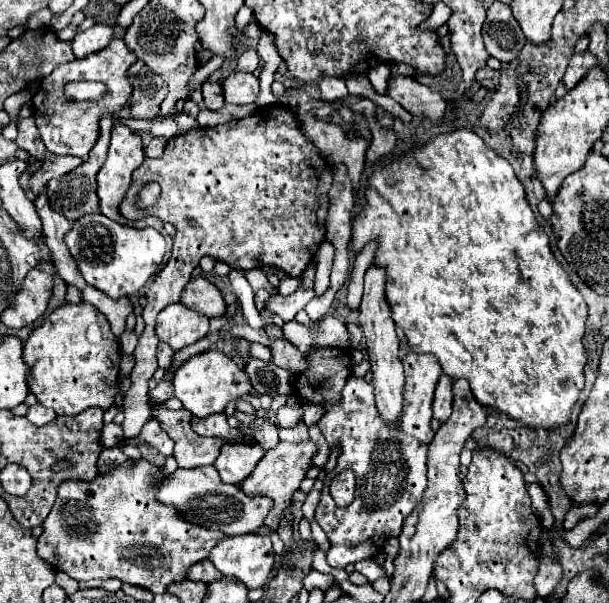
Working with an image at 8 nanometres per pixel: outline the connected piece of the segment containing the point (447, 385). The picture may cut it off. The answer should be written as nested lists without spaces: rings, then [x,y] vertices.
[[[447,375],[439,377],[437,389],[435,389],[435,399],[433,399],[433,417],[439,421],[445,421],[451,415],[451,405],[453,405],[453,379]]]

